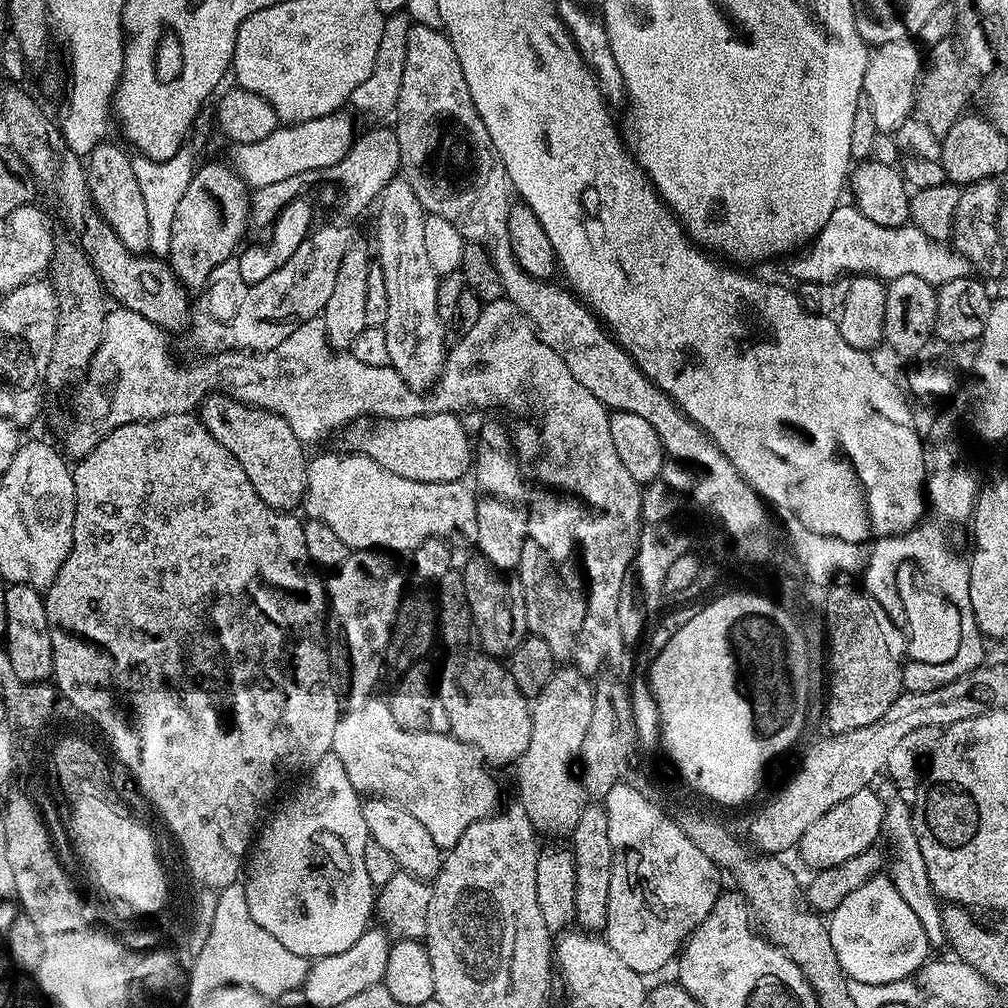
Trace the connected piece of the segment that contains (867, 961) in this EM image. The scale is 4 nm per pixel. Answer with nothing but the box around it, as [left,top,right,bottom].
[827,875,929,984]

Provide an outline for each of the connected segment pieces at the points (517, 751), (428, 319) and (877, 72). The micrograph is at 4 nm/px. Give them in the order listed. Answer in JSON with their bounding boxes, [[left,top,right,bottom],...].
[[438,650,530,765],[374,176,446,391],[862,38,922,133]]

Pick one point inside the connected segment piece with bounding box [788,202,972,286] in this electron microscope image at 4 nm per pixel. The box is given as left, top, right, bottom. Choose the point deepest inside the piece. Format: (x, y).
(850, 243)

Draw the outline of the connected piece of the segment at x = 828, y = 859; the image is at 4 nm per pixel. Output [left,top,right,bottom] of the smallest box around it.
[798,787,884,870]

